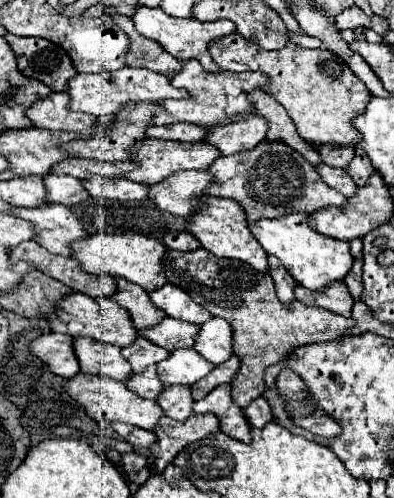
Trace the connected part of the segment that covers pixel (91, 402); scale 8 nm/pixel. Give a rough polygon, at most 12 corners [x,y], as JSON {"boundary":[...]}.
{"boundary":[[78,373],[66,393],[98,423],[152,431],[164,415],[124,383]]}

